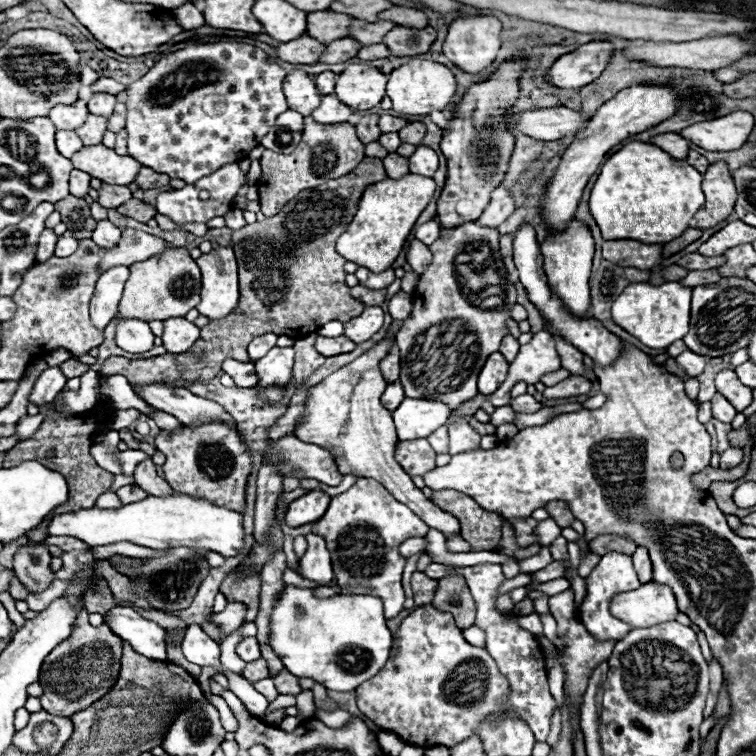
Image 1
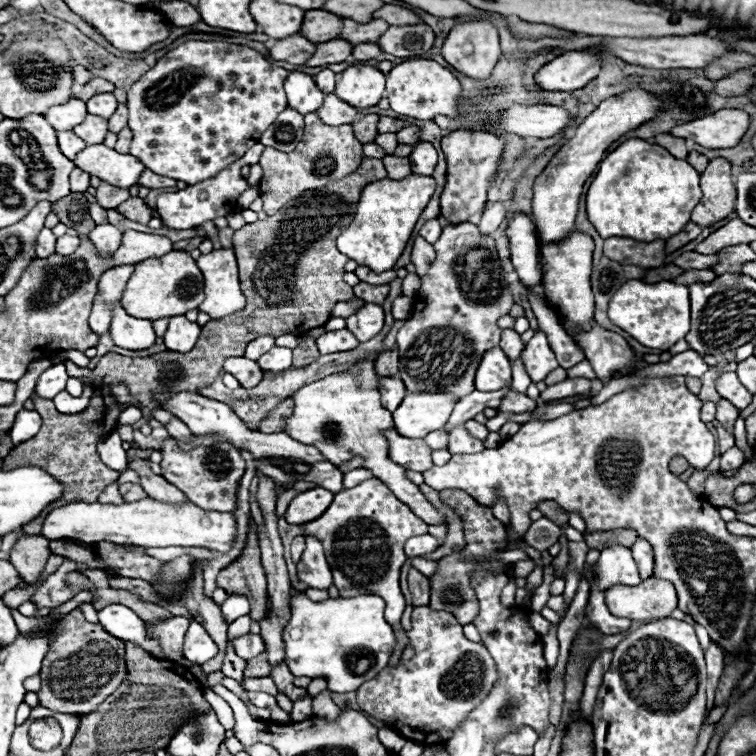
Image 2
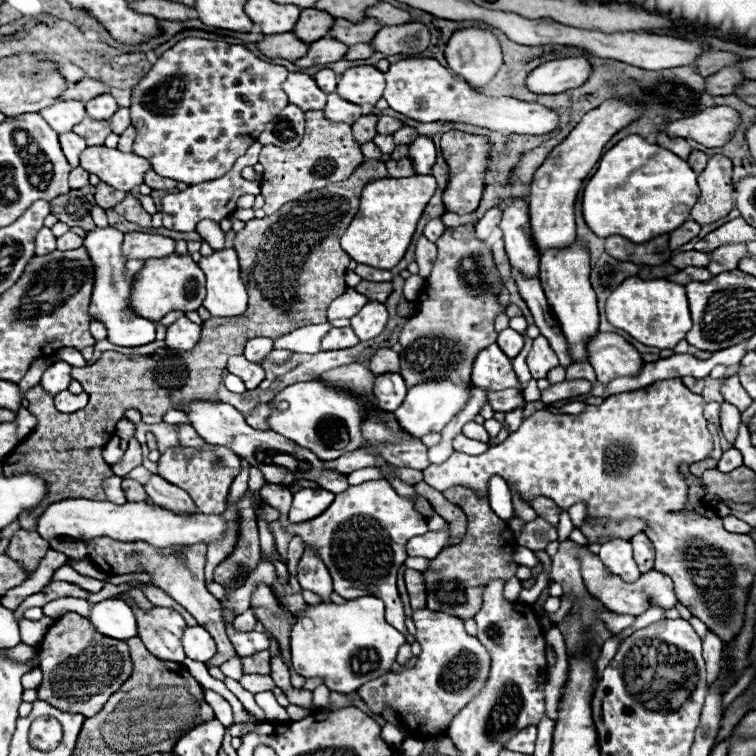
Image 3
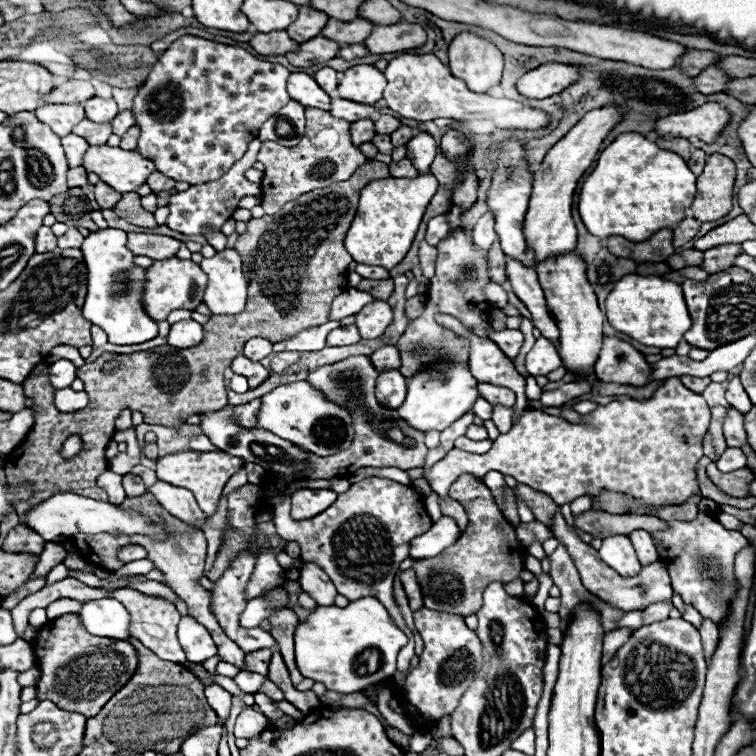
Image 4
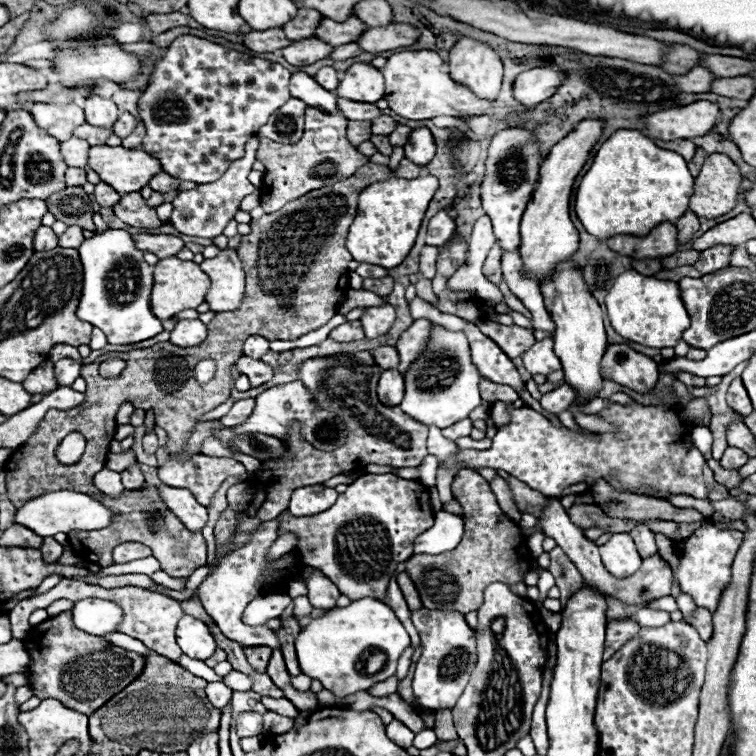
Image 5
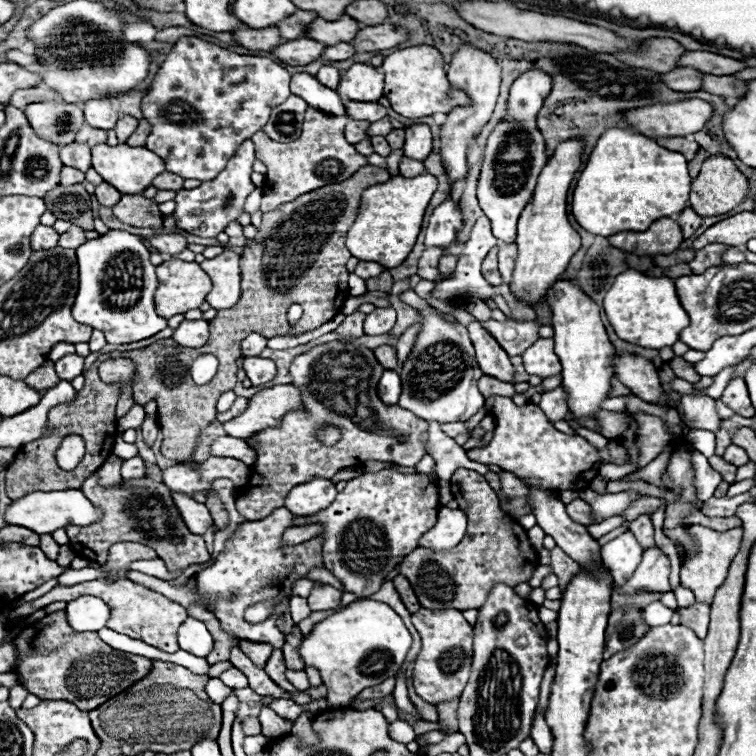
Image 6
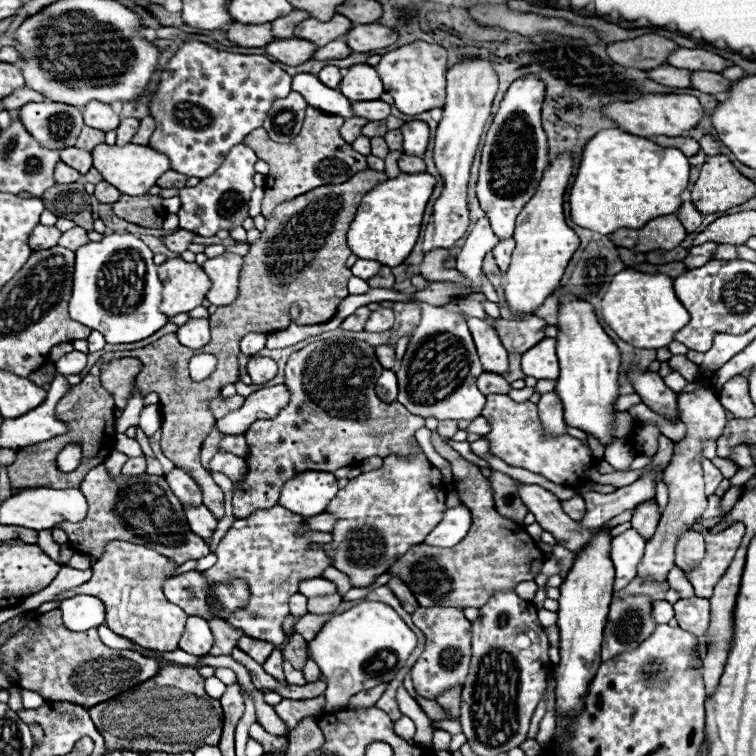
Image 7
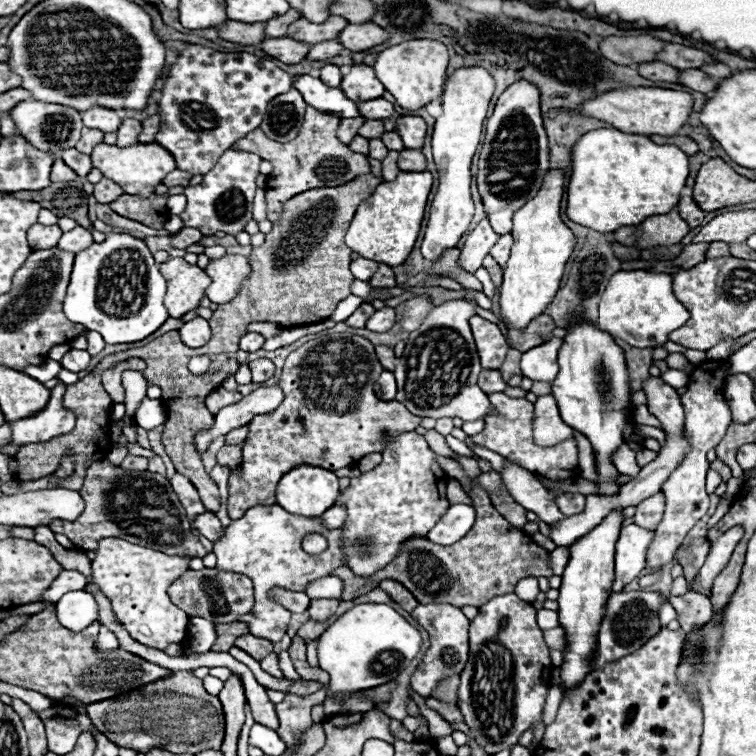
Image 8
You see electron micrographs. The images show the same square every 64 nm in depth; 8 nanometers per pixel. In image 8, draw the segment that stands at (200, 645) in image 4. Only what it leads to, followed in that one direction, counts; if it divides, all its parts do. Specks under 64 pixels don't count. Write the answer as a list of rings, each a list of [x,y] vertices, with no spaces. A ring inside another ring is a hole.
[[[190,618],[188,624],[188,640],[184,642],[182,650],[184,654],[204,654],[216,642],[216,630],[214,622],[204,620],[204,618]]]

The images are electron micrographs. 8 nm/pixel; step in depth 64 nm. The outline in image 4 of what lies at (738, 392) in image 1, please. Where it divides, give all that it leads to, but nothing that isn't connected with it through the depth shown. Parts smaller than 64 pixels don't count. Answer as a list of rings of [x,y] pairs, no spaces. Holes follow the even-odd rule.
[[[734,376],[730,382],[728,382],[728,388],[726,388],[726,400],[732,408],[736,408],[738,412],[746,414],[750,408],[752,408],[752,402],[748,398],[748,394],[744,392],[742,384],[740,384],[740,378]]]

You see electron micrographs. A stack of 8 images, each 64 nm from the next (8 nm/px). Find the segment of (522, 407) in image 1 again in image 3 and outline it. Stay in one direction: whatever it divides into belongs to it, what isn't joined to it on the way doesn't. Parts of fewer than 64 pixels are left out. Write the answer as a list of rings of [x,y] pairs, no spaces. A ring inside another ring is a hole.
[[[506,388],[506,390],[498,390],[498,392],[488,390],[488,398],[490,398],[490,406],[496,412],[514,412],[516,408],[526,406],[522,392],[516,388]]]

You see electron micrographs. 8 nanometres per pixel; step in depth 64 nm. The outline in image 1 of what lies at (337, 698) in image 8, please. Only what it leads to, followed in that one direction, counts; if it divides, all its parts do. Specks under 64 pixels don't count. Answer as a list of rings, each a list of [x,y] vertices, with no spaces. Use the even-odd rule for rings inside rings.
[[[286,584],[284,590],[274,600],[274,608],[270,612],[270,646],[294,676],[312,678],[324,684],[328,690],[350,692],[384,666],[390,654],[392,634],[386,626],[382,600],[376,596],[340,594],[330,598],[318,598],[314,596],[312,588],[298,588]]]

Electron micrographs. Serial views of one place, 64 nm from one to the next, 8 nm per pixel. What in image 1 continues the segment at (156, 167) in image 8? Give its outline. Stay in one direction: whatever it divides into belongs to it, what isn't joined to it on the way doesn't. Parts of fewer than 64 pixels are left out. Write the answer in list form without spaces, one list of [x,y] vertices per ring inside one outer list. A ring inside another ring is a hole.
[[[104,144],[84,146],[70,160],[76,170],[88,172],[92,178],[102,180],[104,184],[118,186],[132,184],[138,170],[142,168],[142,164],[136,162],[132,156],[120,156],[112,148],[106,148]]]

